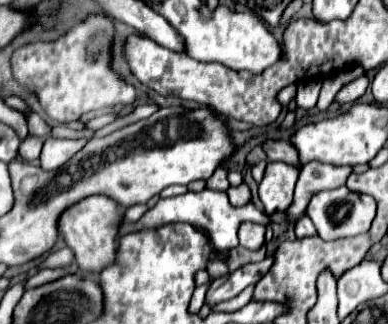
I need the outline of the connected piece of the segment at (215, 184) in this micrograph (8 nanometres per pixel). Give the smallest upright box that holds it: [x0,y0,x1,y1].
[207,165,229,191]

